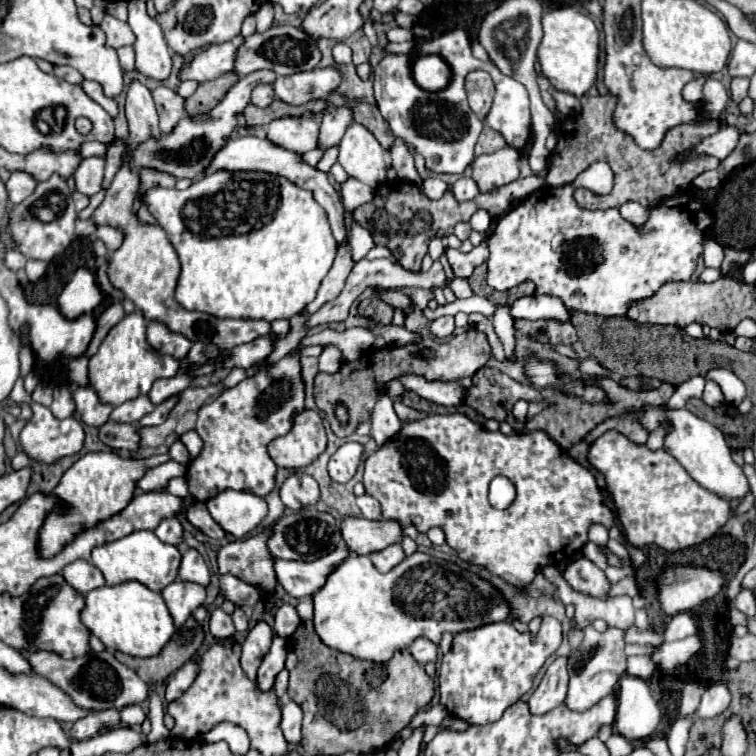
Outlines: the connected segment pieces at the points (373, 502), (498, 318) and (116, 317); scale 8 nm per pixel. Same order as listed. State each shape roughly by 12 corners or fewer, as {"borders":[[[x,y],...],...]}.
{"borders":[[[368,494],[356,504],[368,520],[380,520],[380,502]],[[508,306],[490,320],[504,344],[506,356],[514,352],[514,318]],[[120,302],[102,312],[86,356],[94,356],[112,326],[124,316]]]}

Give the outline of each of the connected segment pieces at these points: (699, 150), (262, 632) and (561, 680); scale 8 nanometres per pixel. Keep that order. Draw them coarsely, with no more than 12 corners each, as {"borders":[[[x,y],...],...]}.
{"borders":[[[722,124],[714,136],[680,152],[676,162],[696,156],[724,160],[736,148],[740,130]],[[258,622],[242,644],[242,670],[256,680],[256,668],[270,650],[272,628]],[[556,658],[528,698],[532,714],[546,714],[564,702],[566,662]]]}

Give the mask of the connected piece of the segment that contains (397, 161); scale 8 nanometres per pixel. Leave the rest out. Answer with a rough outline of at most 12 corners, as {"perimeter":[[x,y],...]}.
{"perimeter":[[396,140],[390,148],[398,180],[422,184],[414,168],[414,156]]}

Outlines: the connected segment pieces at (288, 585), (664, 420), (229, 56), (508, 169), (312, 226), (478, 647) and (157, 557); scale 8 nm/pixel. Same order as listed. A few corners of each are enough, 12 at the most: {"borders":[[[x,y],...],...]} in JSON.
{"borders":[[[340,544],[314,562],[274,558],[280,586],[294,598],[310,596],[348,556]],[[628,410],[710,492],[750,492],[724,434],[694,412]],[[242,36],[204,48],[178,74],[216,80],[234,68]],[[504,146],[472,162],[480,192],[520,175],[520,152]],[[218,170],[144,202],[176,300],[292,318],[338,252],[282,176]],[[510,620],[454,634],[440,704],[474,726],[500,720],[558,650]],[[138,530],[92,550],[108,586],[174,582],[176,546]]]}

